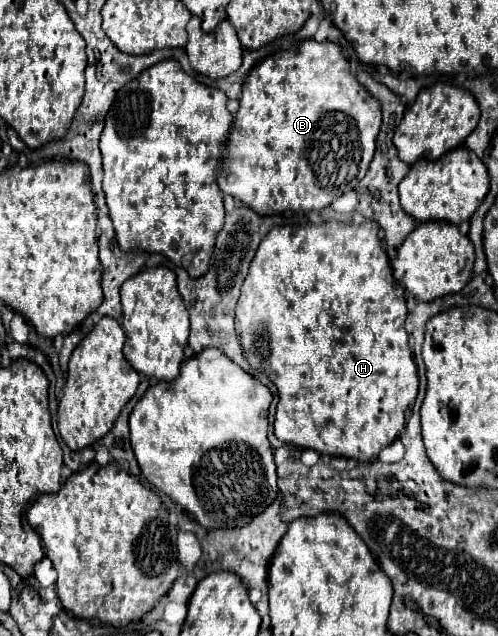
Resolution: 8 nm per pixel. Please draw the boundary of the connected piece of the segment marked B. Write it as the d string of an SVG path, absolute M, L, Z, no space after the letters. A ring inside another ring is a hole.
M304 39L304 41L300 41L298 47L279 51L277 54L267 56L258 62L258 65L250 71L250 77L246 77L246 81L242 85L240 109L234 115L232 129L230 129L226 143L224 143L224 149L222 149L218 187L226 195L232 195L234 199L242 201L244 205L248 205L250 209L254 209L260 215L274 215L274 213L282 213L286 209L304 211L304 213L306 211L320 211L320 209L328 207L336 197L352 191L358 185L358 181L362 181L362 177L366 175L368 165L374 157L376 135L380 131L380 121L382 121L382 105L378 105L378 101L374 101L374 97L370 97L370 93L366 93L366 89L350 75L348 67L350 65L344 59L344 55L336 43L330 43L330 41L318 43L314 39Z

